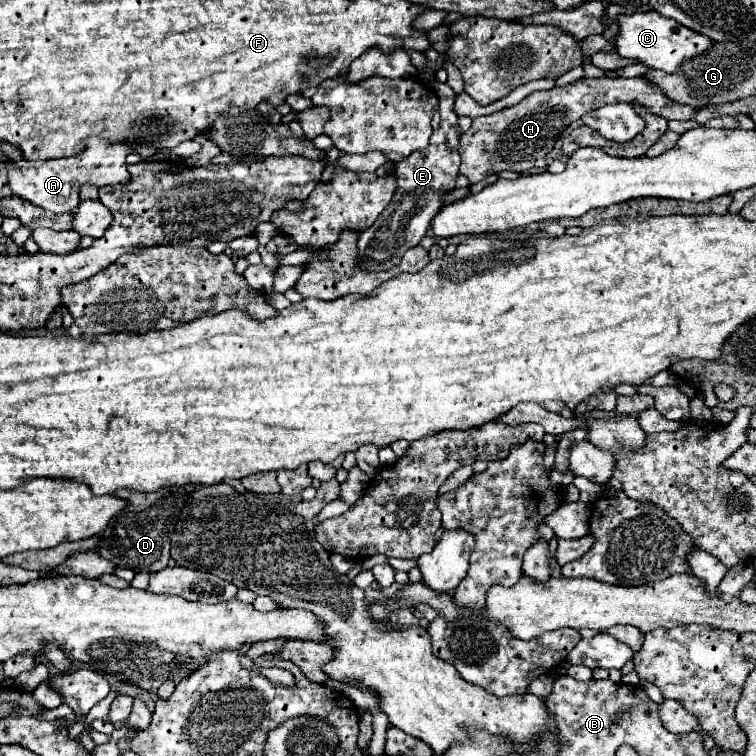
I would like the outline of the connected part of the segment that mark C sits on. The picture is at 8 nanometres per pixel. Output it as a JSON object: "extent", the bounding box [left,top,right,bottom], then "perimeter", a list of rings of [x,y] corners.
{"extent":[614,10,712,72],"perimeter":[[[656,10],[648,12],[634,12],[634,14],[620,14],[618,16],[618,34],[614,38],[616,52],[628,60],[636,60],[648,68],[656,68],[662,72],[680,72],[680,64],[686,58],[694,58],[702,50],[712,48],[712,40],[688,30],[686,26],[678,24],[676,20],[668,20]]]}

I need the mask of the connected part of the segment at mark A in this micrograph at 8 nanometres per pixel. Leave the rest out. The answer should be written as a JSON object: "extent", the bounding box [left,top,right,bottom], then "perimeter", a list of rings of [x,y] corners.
{"extent":[8,138,130,214],"perimeter":[[[92,138],[88,140],[88,148],[82,150],[76,156],[70,158],[58,158],[58,160],[46,160],[40,168],[18,168],[14,162],[8,162],[8,180],[10,188],[16,196],[46,208],[50,212],[62,214],[62,212],[74,212],[80,204],[78,188],[86,182],[102,188],[112,184],[128,182],[128,170],[126,170],[126,156],[130,154],[130,148],[126,142],[104,142],[104,138]]]}

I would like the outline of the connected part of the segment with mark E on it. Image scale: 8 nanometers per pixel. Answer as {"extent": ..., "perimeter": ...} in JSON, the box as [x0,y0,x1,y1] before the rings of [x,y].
{"extent":[358,84,460,272],"perimeter":[[[436,84],[436,94],[440,98],[442,122],[436,132],[432,132],[430,144],[424,150],[412,152],[408,158],[394,164],[394,176],[398,178],[398,188],[388,204],[388,208],[378,216],[378,220],[360,234],[358,238],[358,266],[366,272],[390,270],[400,264],[404,252],[412,246],[418,246],[422,236],[430,228],[430,220],[444,204],[444,194],[456,188],[456,176],[460,166],[460,134],[458,134],[458,116],[454,114],[454,90],[448,84]]]}

